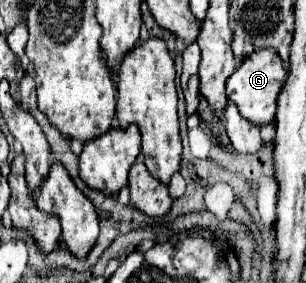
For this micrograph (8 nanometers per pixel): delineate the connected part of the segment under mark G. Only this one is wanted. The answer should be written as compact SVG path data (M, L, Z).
M264 48L264 50L250 54L242 62L242 66L238 66L234 70L230 80L226 82L226 94L228 94L230 102L234 102L238 106L238 112L242 118L250 120L256 126L264 126L264 124L274 122L276 98L280 94L280 88L284 86L284 80L286 80L286 70L282 66L278 52L272 48Z

